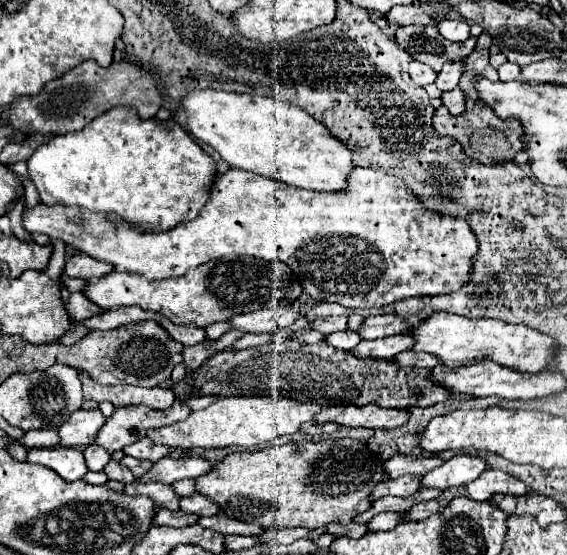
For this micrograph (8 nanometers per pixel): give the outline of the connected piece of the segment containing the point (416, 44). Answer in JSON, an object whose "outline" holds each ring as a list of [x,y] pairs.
{"outline":[[[409,25],[399,27],[395,33],[399,45],[415,59],[429,65],[435,73],[449,61],[461,61],[469,57],[475,47],[475,39],[469,37],[463,43],[447,41],[433,25]]]}

